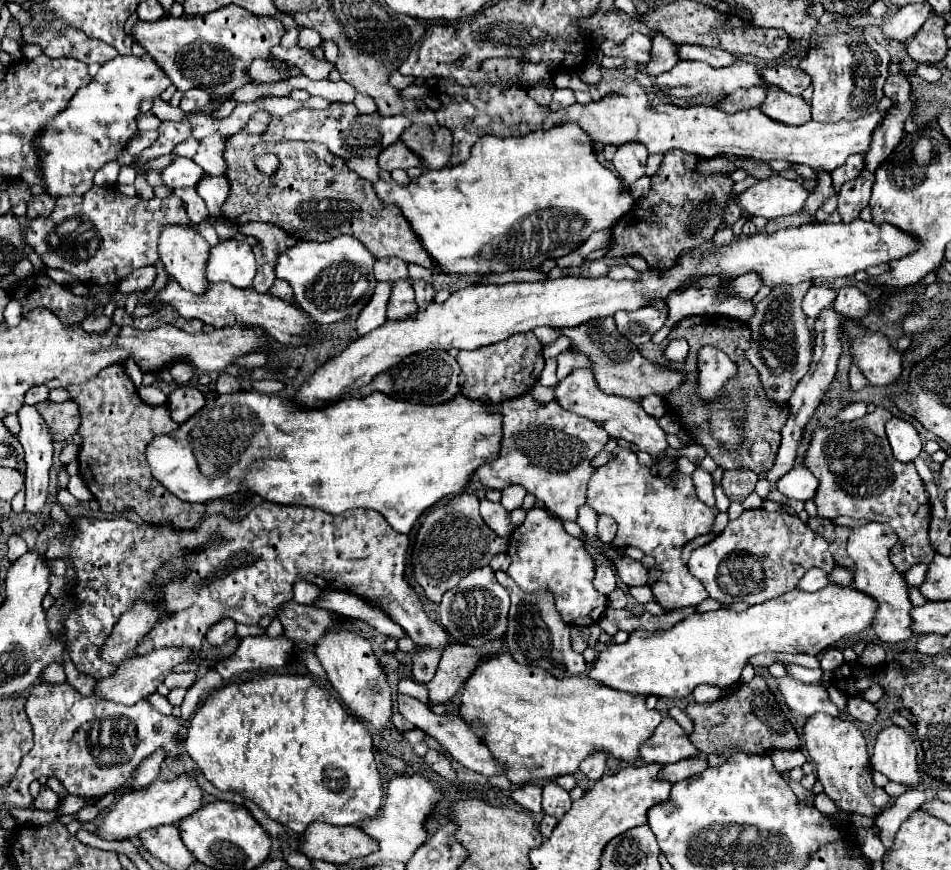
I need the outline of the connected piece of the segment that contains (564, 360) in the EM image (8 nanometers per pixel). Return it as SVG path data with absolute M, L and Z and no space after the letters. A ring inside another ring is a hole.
M563 351L557 355L557 379L559 381L567 377L567 373L573 373L575 369L583 369L583 367L591 367L591 361L583 355L577 355L573 351Z

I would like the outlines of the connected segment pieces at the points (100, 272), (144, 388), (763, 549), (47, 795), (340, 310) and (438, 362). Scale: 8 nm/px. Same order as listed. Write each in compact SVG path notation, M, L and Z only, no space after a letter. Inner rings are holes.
M93 185L81 197L59 197L55 211L49 217L39 217L39 219L33 219L31 223L27 223L25 241L33 247L33 251L37 251L37 255L41 257L41 261L47 267L63 269L65 273L77 277L81 283L99 283L99 285L113 283L115 285L123 277L127 277L133 269L153 265L159 261L159 255L157 255L159 233L161 233L163 225L175 223L175 219L181 219L183 225L193 227L187 219L185 203L177 195L171 195L167 199L153 197L153 199L145 201L137 195L127 197L117 187Z
M141 385L139 387L139 397L147 403L147 405L163 405L167 401L167 395L157 391L155 387L151 385Z
M747 509L739 519L729 521L723 533L715 535L703 547L697 547L691 553L687 567L715 601L723 605L741 601L755 605L793 591L811 567L821 567L829 573L835 567L835 561L829 553L827 541L813 535L809 525L799 517L771 513L767 509Z
M43 785L39 797L33 801L33 807L43 809L43 811L53 811L57 805L59 805L59 795L53 793L47 785Z
M343 235L325 243L299 241L277 259L275 275L293 287L295 301L315 319L315 323L329 325L343 319L355 319L371 301L377 285L373 265L375 259L369 249L361 241L355 241L355 237Z
M421 351L405 357L399 365L379 373L369 385L361 387L359 393L361 397L367 397L373 391L381 391L399 401L435 405L435 403L445 403L453 399L461 391L463 381L465 377L463 377L463 371L459 369L459 363L447 351Z

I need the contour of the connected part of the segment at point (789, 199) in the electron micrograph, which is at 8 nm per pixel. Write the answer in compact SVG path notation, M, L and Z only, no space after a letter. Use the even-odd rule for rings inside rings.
M771 175L759 181L739 195L741 207L751 215L761 215L765 219L795 215L807 199L807 189L793 179Z

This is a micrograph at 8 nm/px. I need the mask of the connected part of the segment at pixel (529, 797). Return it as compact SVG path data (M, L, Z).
M523 785L511 793L513 801L531 813L541 813L541 785Z

